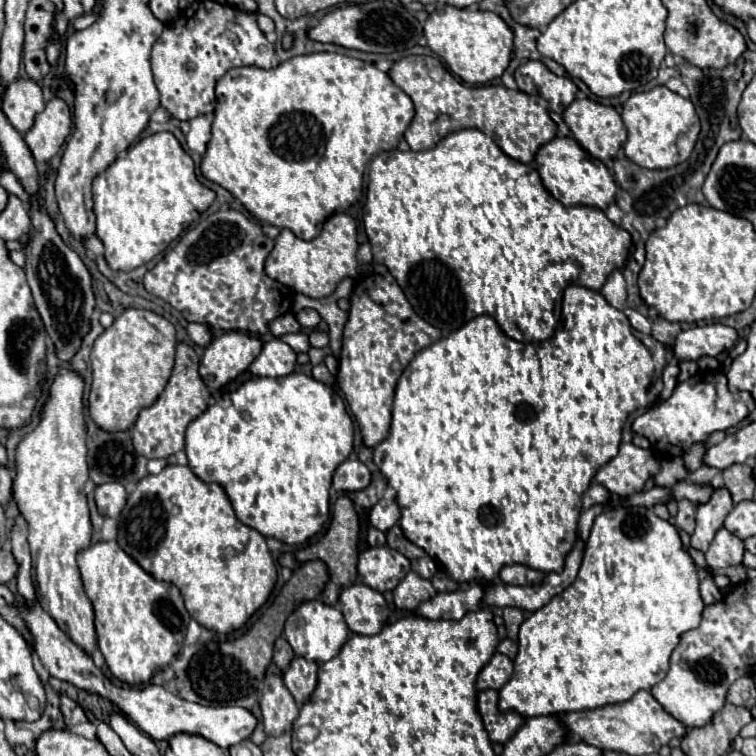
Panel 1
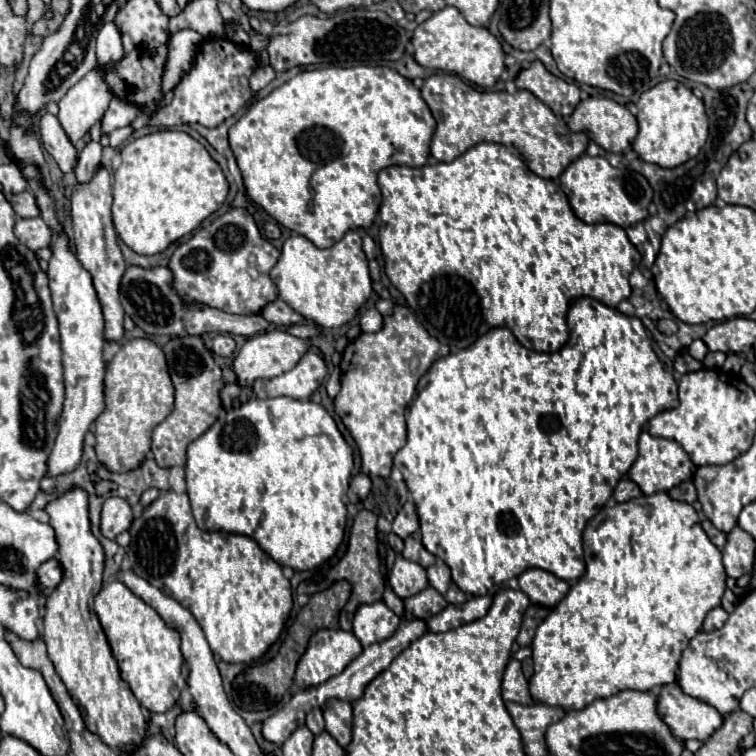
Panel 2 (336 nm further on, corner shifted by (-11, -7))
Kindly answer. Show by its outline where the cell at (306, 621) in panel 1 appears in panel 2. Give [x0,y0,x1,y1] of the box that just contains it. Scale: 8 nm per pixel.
[294,629,360,689]

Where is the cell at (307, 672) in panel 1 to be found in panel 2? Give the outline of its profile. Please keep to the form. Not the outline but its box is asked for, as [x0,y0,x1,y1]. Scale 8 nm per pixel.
[324,699,352,747]

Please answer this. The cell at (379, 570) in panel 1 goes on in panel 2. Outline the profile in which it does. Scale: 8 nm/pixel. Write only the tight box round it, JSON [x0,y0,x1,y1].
[388,557,428,599]

